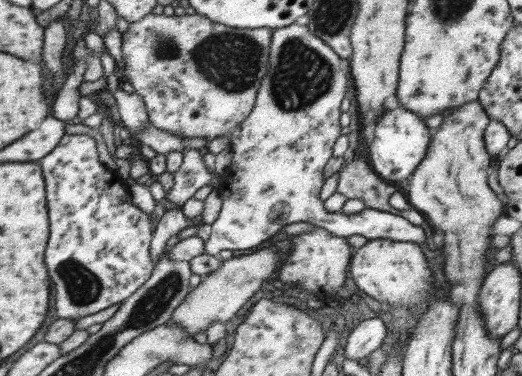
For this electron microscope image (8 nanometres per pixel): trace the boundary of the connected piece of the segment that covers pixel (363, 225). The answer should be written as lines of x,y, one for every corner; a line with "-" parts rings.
292,23
287,27
275,28
270,40
268,70
257,90
253,111
229,135
232,164
220,177
218,191
222,208
212,223
211,237
205,241
205,252
216,255
223,250
258,248
285,225
299,221
322,227
335,237
363,235
367,240
391,239
415,243
422,248
426,242
423,228
411,224
398,212
366,207
355,215
348,216
342,211
330,213
325,210
319,194
326,181
323,176
325,164
331,159
333,146
341,136
340,107
349,87
349,78
341,68
341,58
319,36
309,31
306,25

